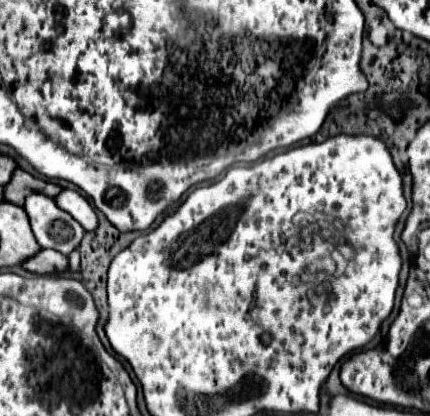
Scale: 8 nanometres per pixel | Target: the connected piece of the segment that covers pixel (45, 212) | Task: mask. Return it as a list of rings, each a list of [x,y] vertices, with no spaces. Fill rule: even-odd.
[[[33,192],[25,198],[23,208],[29,214],[33,234],[41,248],[53,248],[69,256],[79,246],[85,230],[81,230],[65,210],[57,208],[53,198]]]

